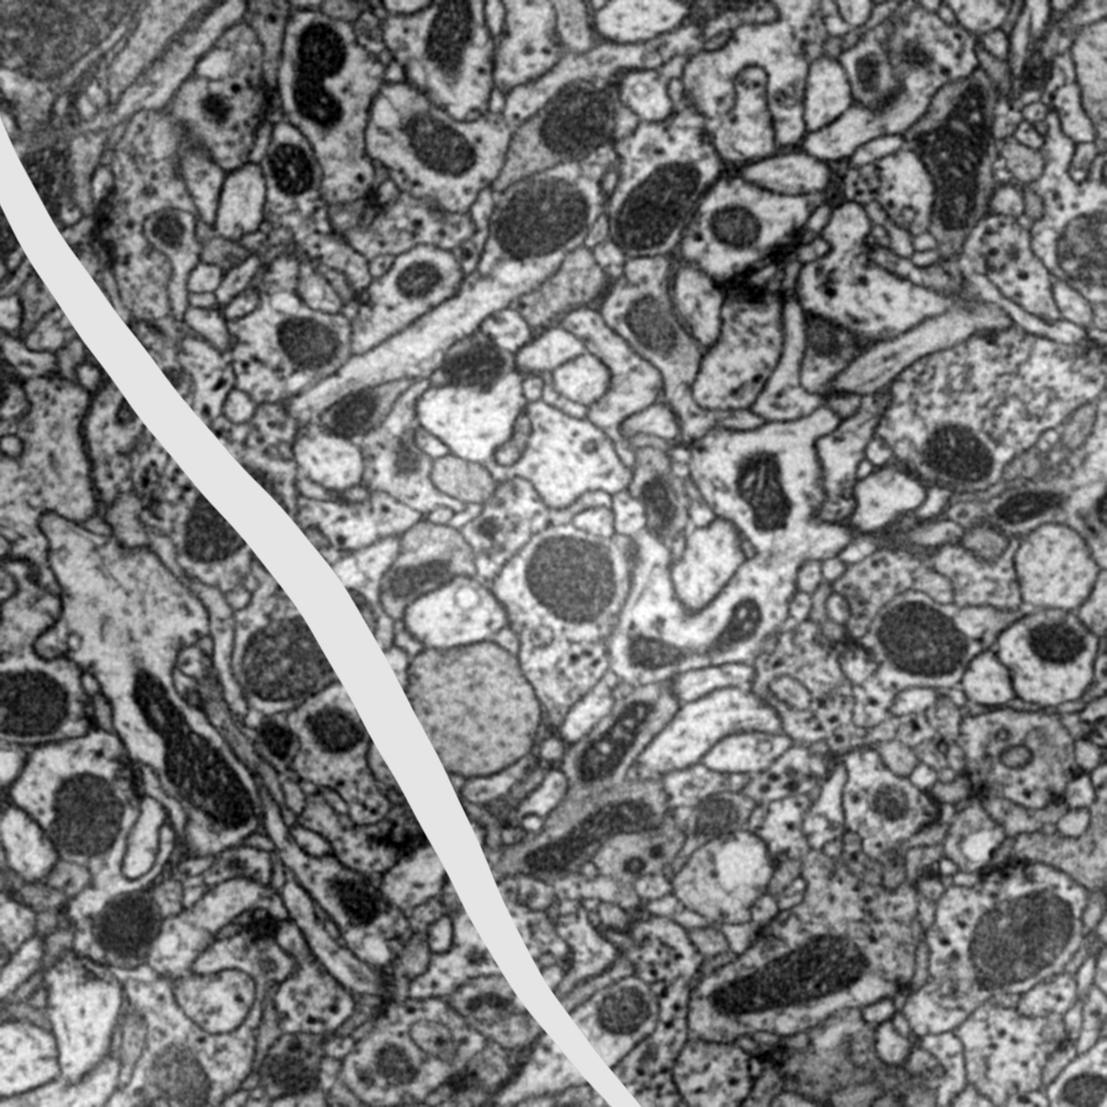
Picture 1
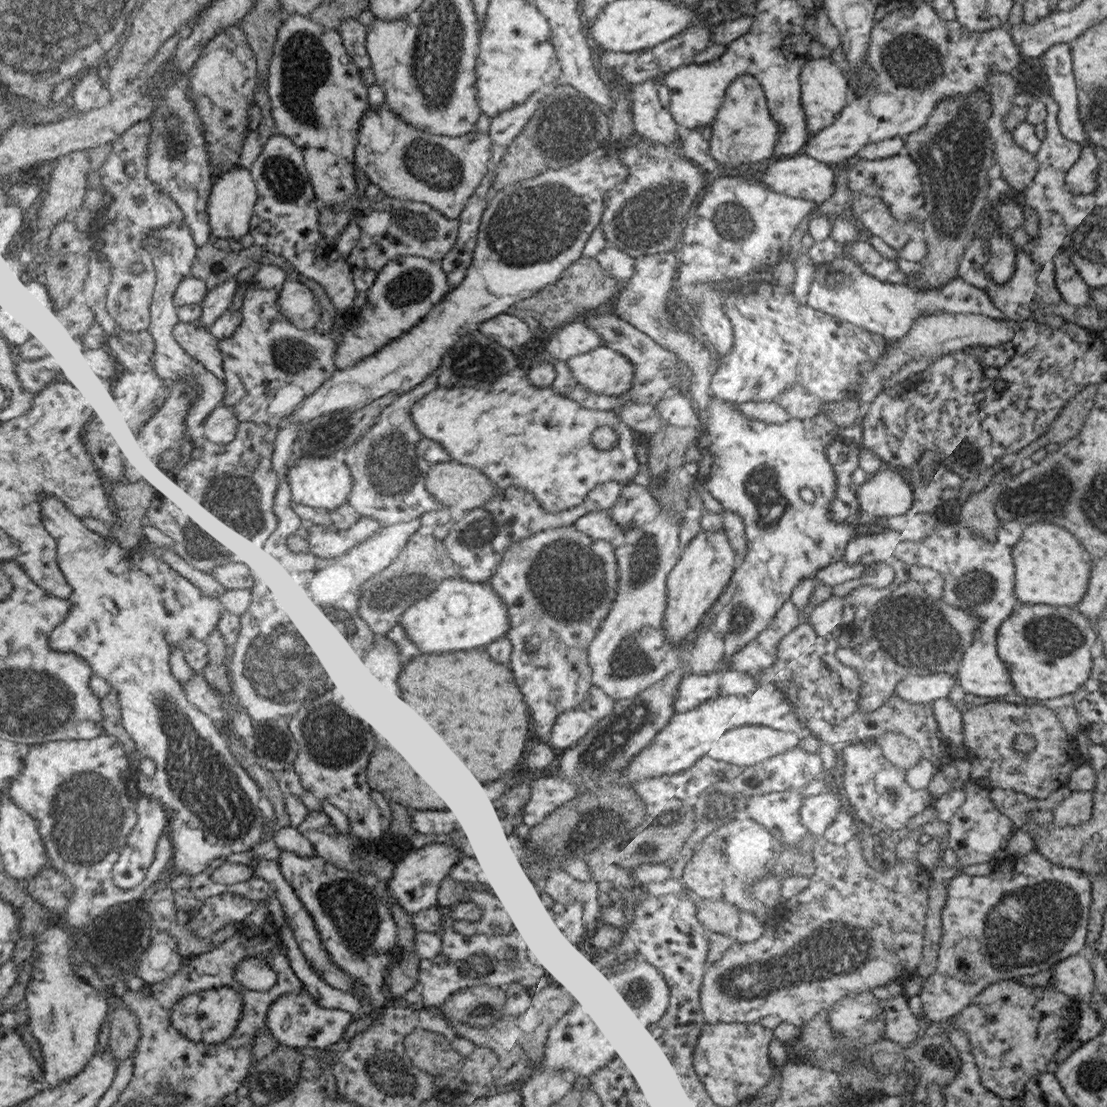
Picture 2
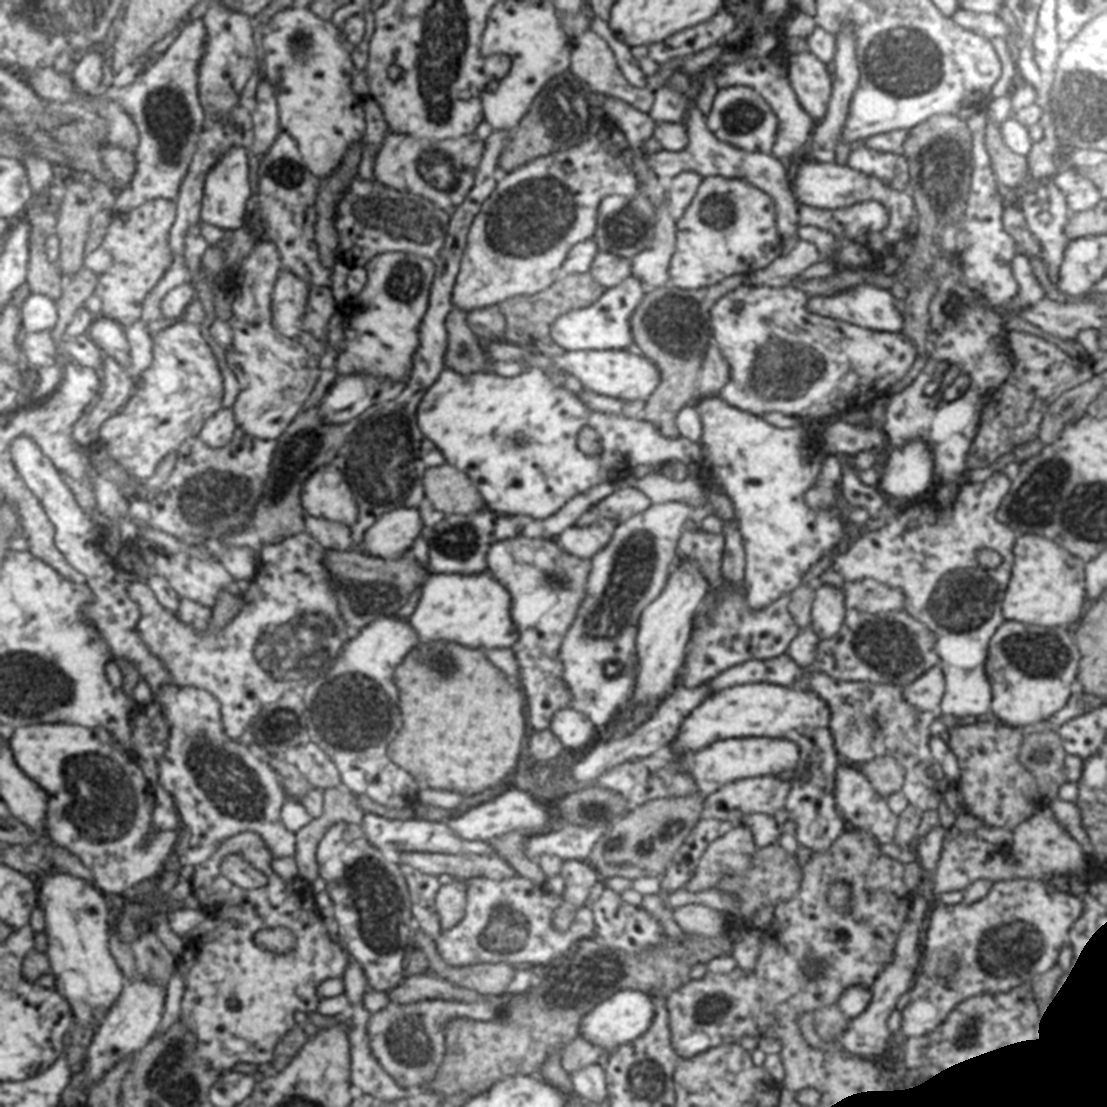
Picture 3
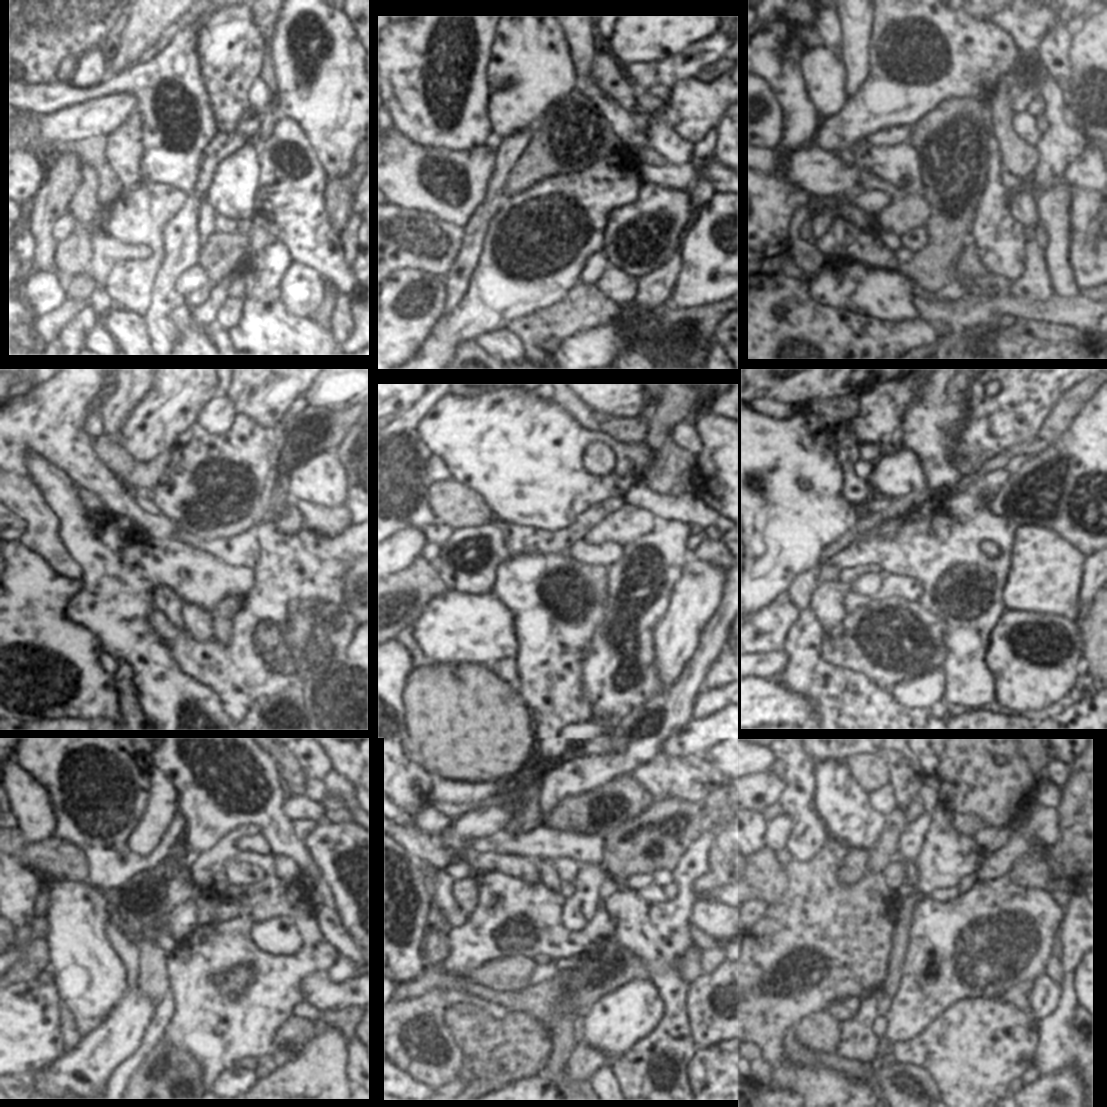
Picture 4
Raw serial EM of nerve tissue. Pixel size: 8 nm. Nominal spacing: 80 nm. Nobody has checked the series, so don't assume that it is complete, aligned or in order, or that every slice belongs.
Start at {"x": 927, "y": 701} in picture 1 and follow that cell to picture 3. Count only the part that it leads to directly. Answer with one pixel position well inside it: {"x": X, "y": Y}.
{"x": 926, "y": 693}

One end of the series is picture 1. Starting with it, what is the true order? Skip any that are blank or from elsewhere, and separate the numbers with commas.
1, 2, 4, 3

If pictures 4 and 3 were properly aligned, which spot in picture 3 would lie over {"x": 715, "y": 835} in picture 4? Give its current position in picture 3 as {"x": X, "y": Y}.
{"x": 700, "y": 842}

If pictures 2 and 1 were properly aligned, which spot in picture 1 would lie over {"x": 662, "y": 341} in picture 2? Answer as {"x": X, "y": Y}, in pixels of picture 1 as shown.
{"x": 650, "y": 347}

